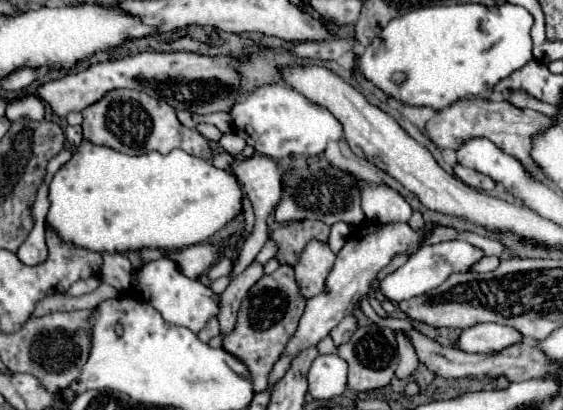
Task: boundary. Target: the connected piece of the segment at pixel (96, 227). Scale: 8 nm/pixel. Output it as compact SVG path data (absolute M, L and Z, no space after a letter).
M84 141L72 153L72 159L56 171L48 187L48 201L50 209L46 215L46 229L52 229L64 243L72 243L102 255L140 251L146 247L182 249L188 245L204 243L240 213L242 191L234 175L216 169L208 161L182 149L174 149L168 155L126 155L104 145Z

